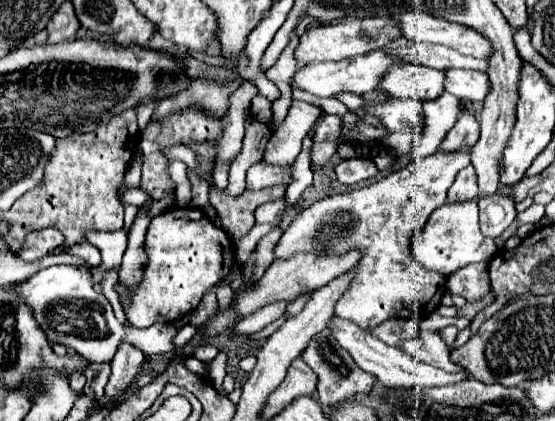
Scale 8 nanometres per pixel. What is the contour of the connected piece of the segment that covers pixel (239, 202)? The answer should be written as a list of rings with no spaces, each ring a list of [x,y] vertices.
[[[210,186],[210,202],[216,208],[222,228],[228,232],[230,238],[236,241],[250,232],[254,226],[254,210],[272,200],[280,200],[286,192],[286,186],[272,186],[260,192],[244,192],[238,198],[230,198],[224,192],[216,194]]]

